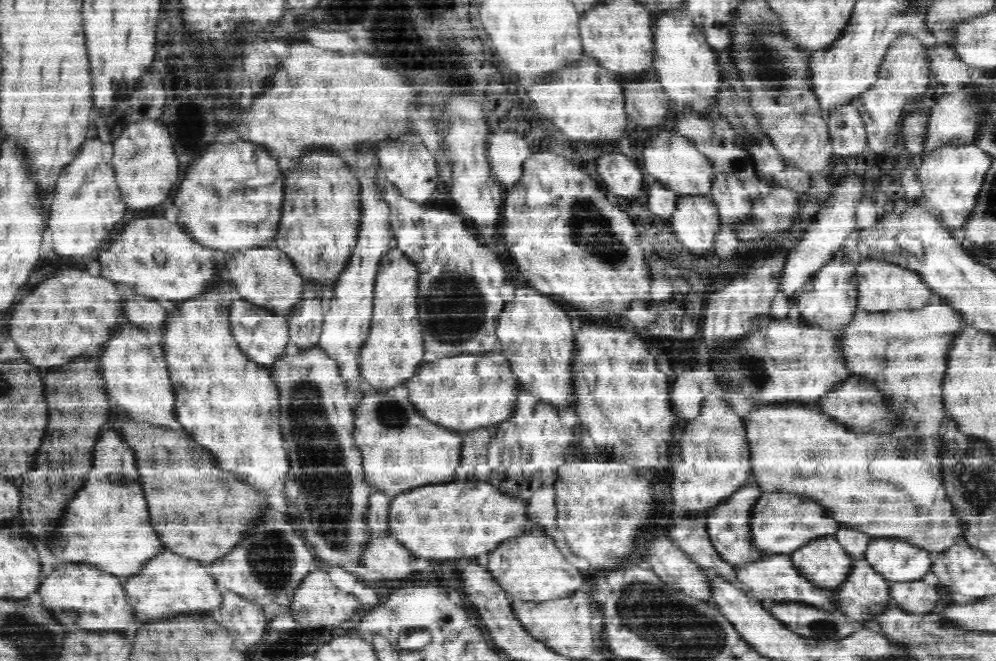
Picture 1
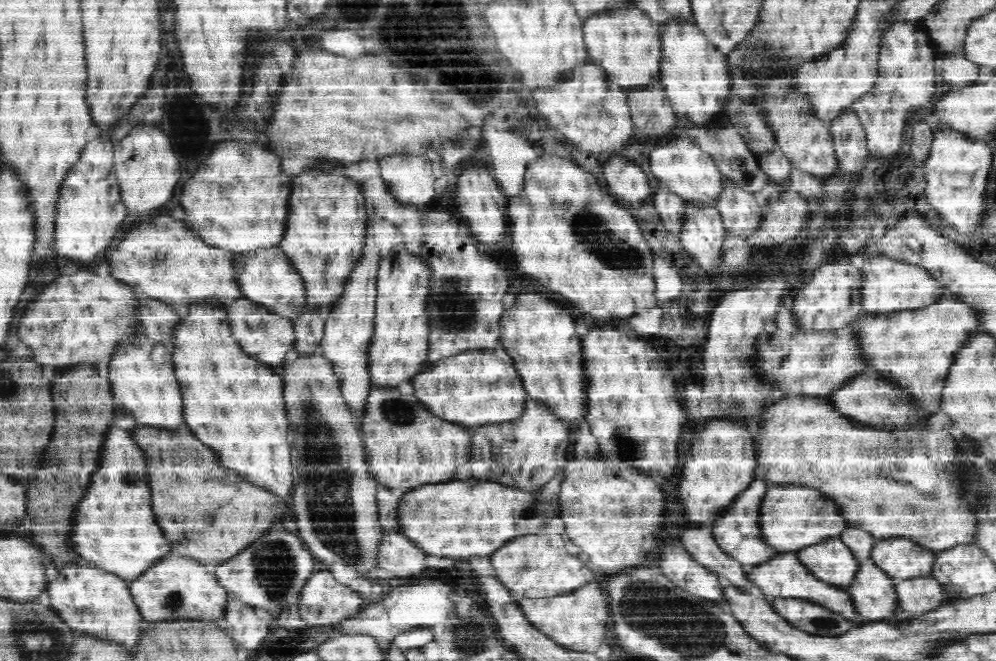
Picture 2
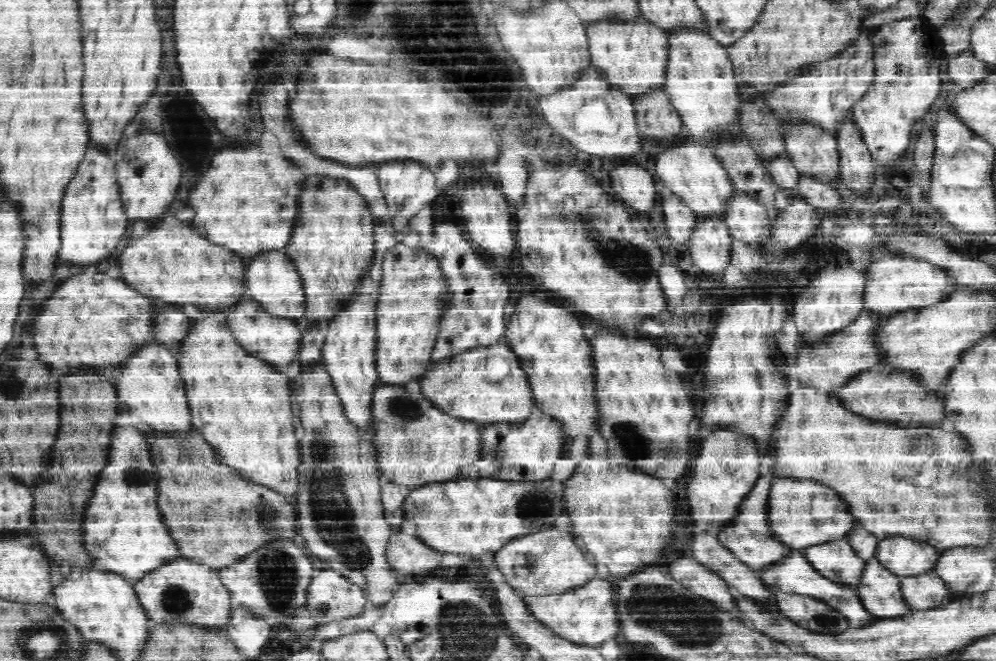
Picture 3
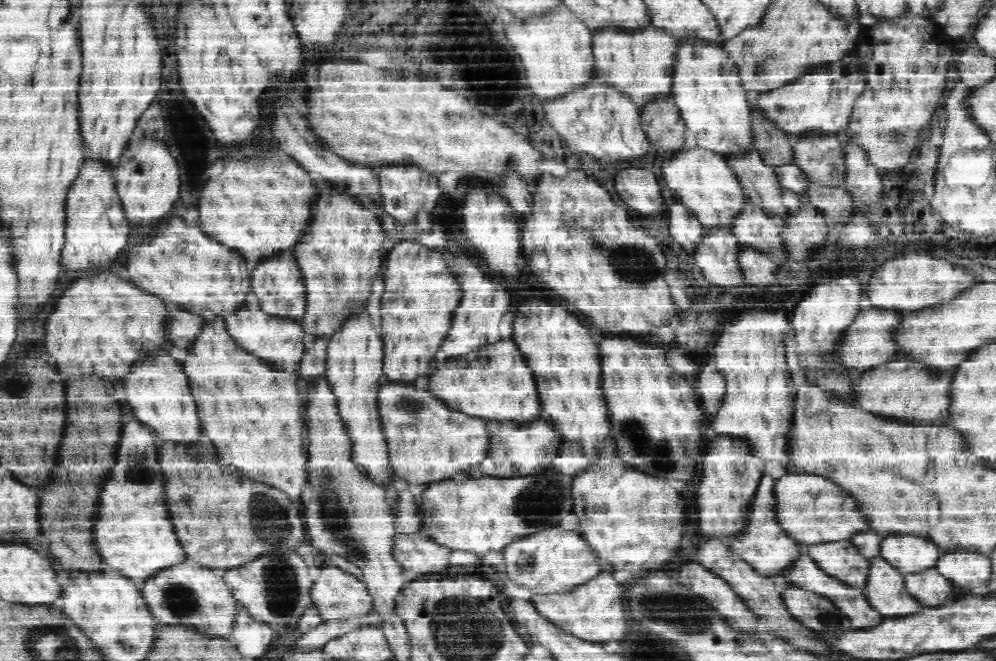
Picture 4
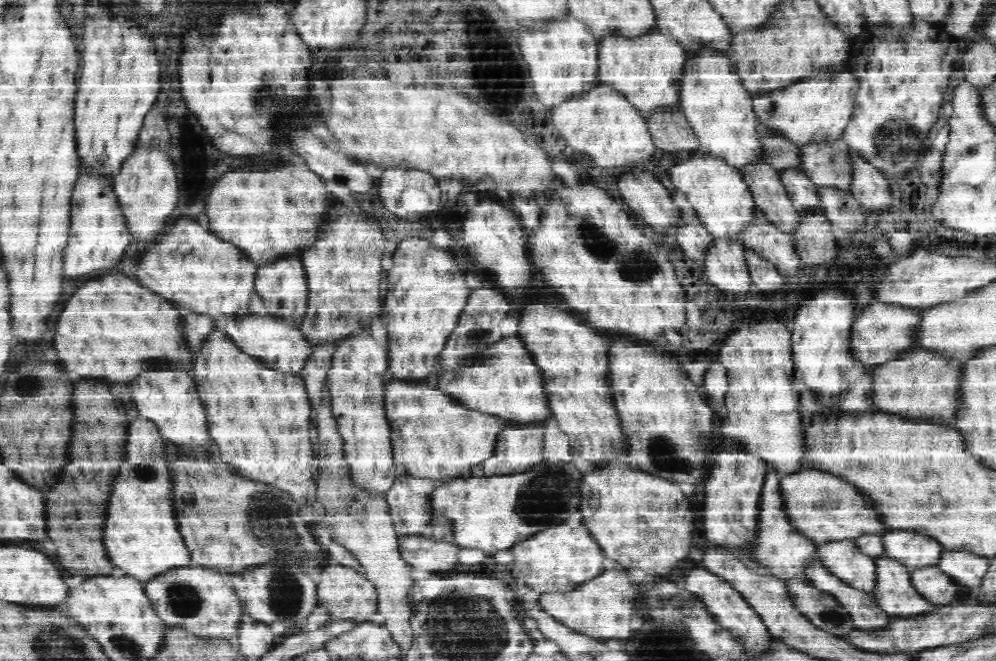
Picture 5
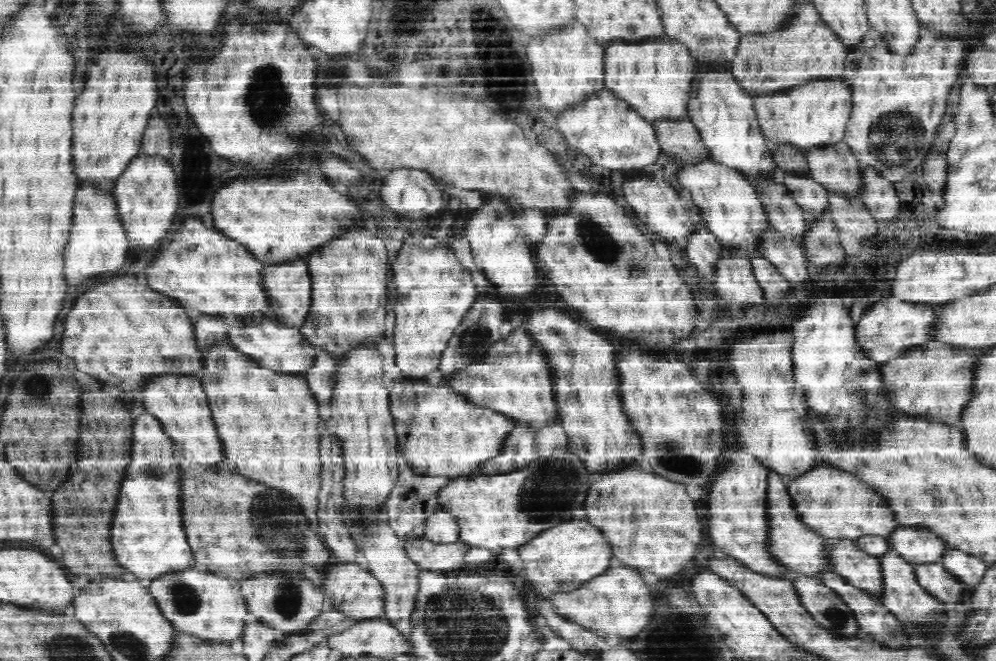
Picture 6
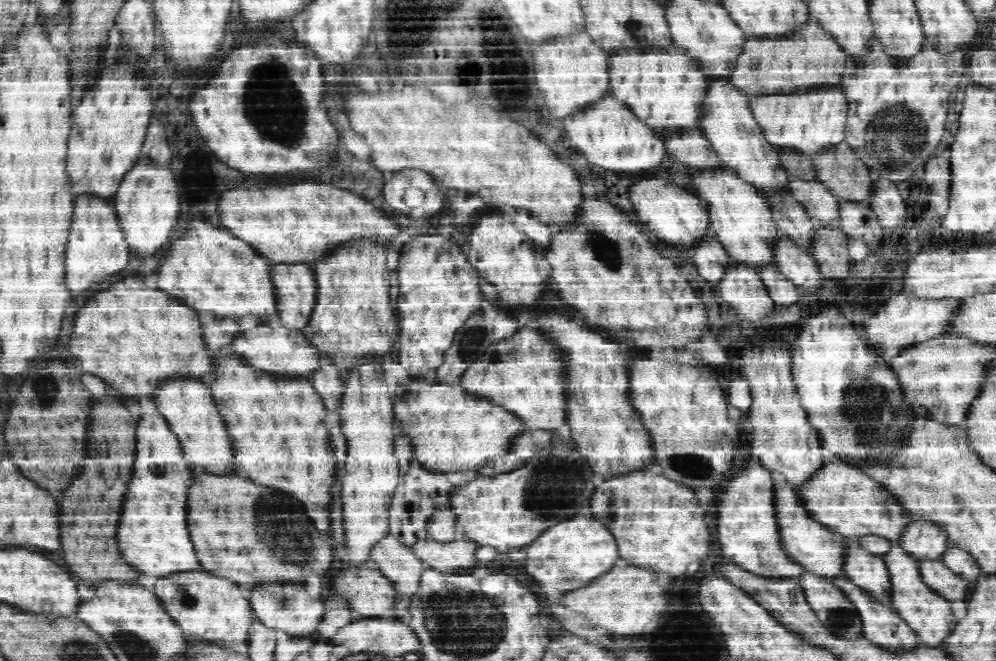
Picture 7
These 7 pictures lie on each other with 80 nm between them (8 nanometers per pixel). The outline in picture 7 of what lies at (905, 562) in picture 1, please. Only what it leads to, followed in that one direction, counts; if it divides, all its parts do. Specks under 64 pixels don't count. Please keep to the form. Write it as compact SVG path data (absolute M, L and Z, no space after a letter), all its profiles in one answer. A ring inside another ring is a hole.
M921 517L908 526L907 535L900 546L920 559L941 558L950 548L950 535L944 531L940 522Z

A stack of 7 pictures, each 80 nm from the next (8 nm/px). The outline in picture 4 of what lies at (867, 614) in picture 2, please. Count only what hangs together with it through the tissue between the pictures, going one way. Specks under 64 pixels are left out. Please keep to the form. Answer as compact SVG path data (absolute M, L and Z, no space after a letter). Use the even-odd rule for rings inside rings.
M881 557L872 559L869 581L863 592L870 604L887 618L915 615L928 607L908 593L904 572Z

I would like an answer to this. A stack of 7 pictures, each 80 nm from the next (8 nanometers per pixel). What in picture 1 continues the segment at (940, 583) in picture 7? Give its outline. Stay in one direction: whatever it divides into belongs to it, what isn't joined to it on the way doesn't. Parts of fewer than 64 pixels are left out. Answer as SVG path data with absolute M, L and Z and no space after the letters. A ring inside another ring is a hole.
M922 579L892 582L893 607L908 614L924 616L939 608L940 590Z

